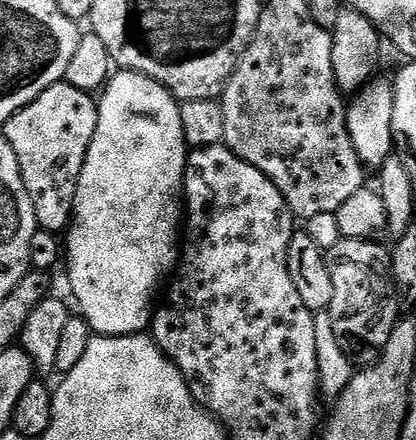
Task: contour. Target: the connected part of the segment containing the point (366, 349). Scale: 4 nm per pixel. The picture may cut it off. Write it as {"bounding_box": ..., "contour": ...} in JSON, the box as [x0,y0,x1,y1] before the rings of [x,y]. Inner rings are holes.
{"bounding_box":[325,237,400,368],"contour":[[[343,237],[331,250],[325,251],[325,256],[332,278],[330,327],[336,332],[344,356],[348,356],[355,367],[365,368],[382,355],[388,336],[400,321],[400,299],[390,271],[390,250],[378,242]]]}

